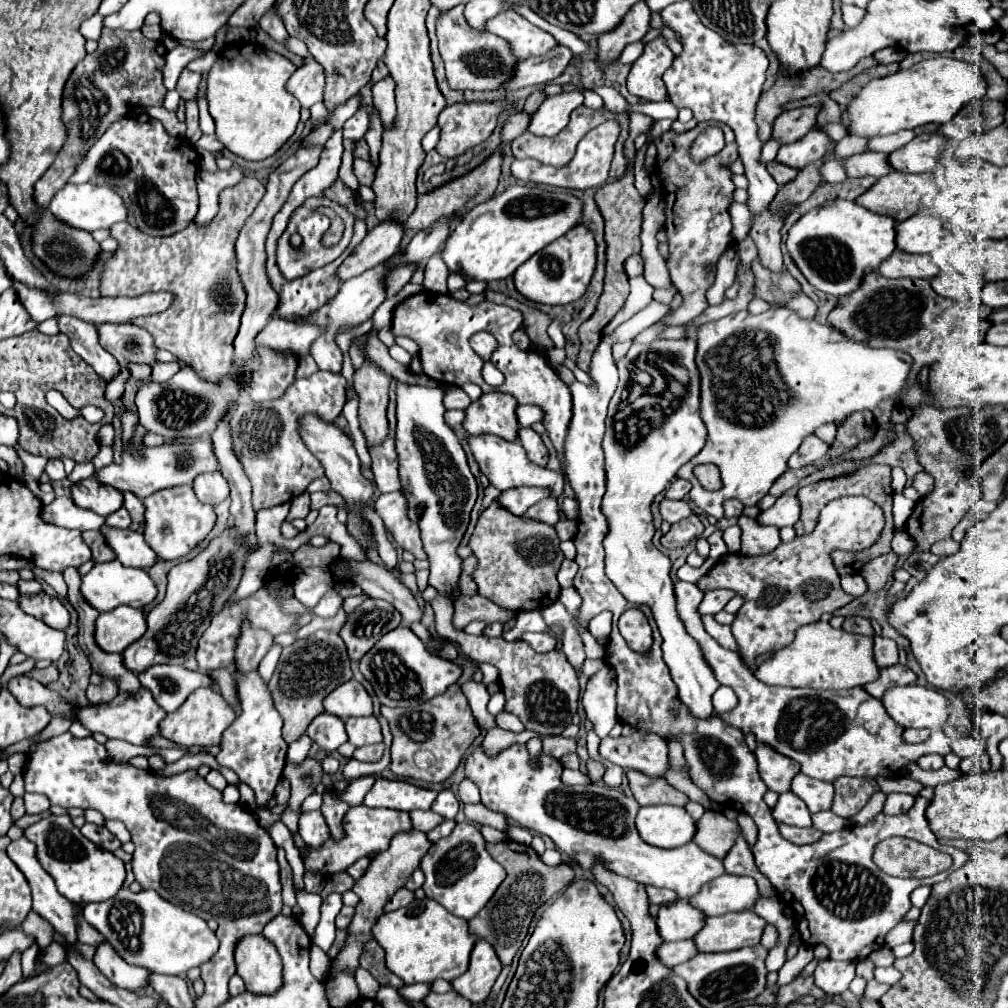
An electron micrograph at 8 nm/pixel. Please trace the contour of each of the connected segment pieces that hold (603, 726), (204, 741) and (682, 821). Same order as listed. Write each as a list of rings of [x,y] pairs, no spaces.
[[[608,664],[602,666],[590,680],[582,696],[582,704],[588,720],[594,724],[594,732],[600,738],[606,738],[614,724],[618,722],[616,714],[616,672]]]
[[[200,688],[188,696],[188,700],[172,714],[166,714],[166,718],[160,722],[160,736],[172,740],[178,746],[192,748],[192,746],[216,746],[220,744],[222,732],[234,722],[236,712],[226,704],[222,694],[212,688]]]
[[[644,806],[638,810],[636,828],[640,838],[658,848],[678,848],[692,840],[694,820],[678,806]]]

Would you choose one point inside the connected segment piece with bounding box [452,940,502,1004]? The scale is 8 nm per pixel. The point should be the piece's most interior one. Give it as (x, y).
(475, 983)

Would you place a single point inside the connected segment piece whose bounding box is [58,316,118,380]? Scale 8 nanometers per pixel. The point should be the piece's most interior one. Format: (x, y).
(84, 339)

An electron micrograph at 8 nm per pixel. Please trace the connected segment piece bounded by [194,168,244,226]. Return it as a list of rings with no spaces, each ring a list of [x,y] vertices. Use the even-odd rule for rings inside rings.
[[[232,168],[232,170],[220,170],[220,172],[204,172],[200,170],[198,174],[198,194],[200,194],[200,210],[196,216],[196,226],[206,226],[210,224],[216,214],[218,214],[218,194],[220,190],[228,188],[228,186],[236,186],[236,182],[240,182],[244,178],[244,172],[240,168]]]

